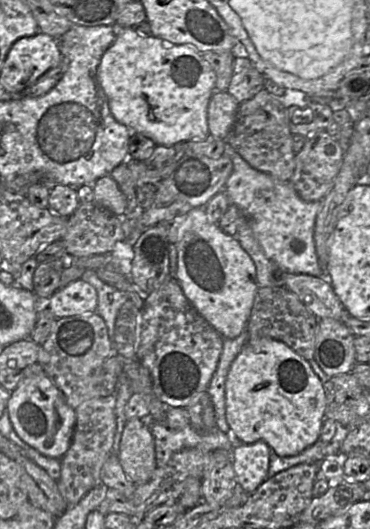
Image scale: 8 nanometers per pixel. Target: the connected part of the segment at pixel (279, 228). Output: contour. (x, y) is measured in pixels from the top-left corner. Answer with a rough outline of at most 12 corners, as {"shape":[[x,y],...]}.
{"shape":[[227,142],[224,191],[280,272],[322,276],[320,201]]}

